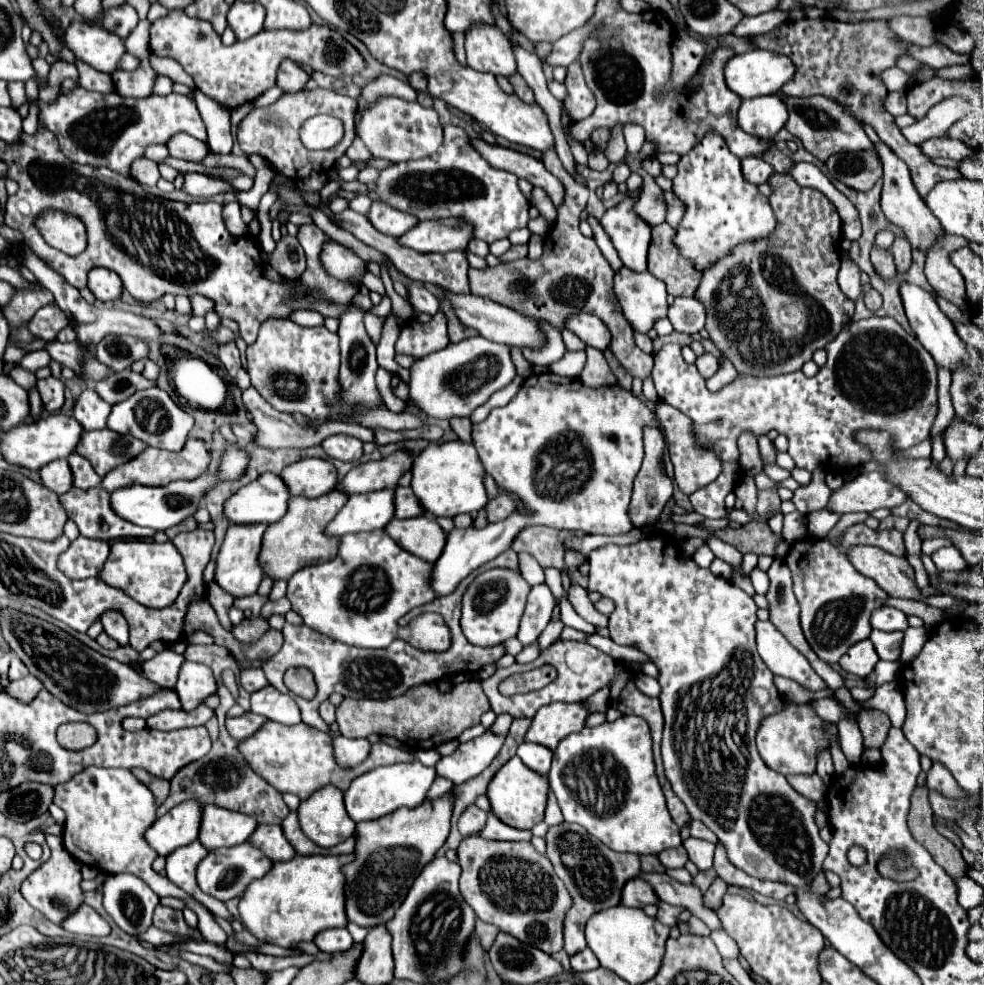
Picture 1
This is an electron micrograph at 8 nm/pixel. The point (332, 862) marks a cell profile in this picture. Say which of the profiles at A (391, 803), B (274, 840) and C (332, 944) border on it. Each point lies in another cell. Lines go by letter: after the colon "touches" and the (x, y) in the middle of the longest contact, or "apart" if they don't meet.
A: apart
B: touches (283, 861)
C: touches (328, 929)

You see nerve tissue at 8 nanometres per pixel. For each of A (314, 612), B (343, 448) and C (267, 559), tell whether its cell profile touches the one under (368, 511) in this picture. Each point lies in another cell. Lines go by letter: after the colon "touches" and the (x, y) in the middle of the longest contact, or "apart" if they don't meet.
A: touches (361, 532)
B: apart
C: touches (332, 519)

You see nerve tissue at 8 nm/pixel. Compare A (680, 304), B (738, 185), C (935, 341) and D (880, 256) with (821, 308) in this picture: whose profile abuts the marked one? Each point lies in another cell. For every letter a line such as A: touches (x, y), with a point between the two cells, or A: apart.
A: touches (704, 308)
B: touches (750, 240)
C: apart
D: apart

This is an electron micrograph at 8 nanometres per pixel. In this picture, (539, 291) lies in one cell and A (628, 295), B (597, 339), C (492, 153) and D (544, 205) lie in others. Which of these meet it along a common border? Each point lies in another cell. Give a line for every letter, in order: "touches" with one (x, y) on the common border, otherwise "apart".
A: touches (618, 306)
B: touches (596, 317)
C: touches (557, 178)
D: touches (555, 217)

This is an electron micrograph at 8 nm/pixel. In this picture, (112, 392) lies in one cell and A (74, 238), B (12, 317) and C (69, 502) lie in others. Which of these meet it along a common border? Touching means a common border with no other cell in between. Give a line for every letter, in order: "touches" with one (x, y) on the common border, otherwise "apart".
A: apart
B: apart
C: apart

